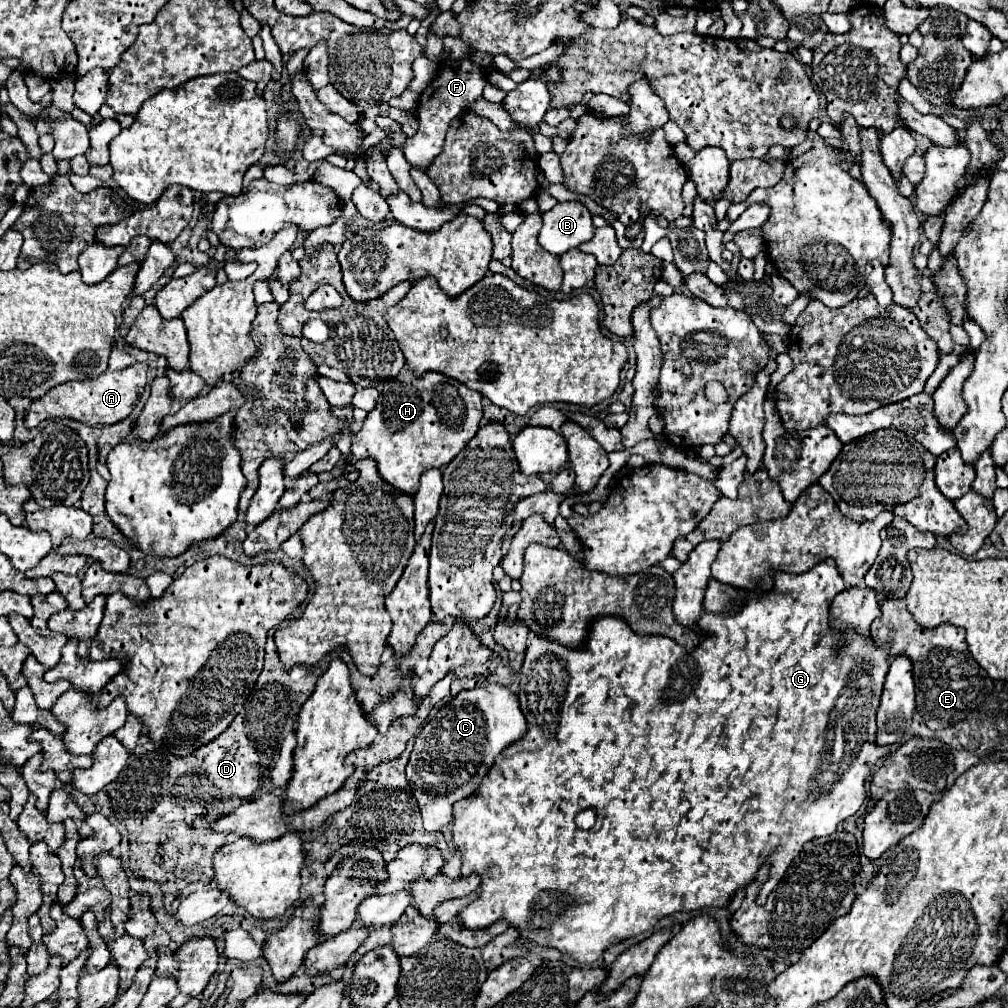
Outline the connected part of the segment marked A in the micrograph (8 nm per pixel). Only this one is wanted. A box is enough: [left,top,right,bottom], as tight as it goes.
[25,363,147,429]

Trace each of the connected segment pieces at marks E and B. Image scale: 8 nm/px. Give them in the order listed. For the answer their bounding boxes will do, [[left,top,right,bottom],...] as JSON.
[[871,599,993,729],[539,201,595,255]]

